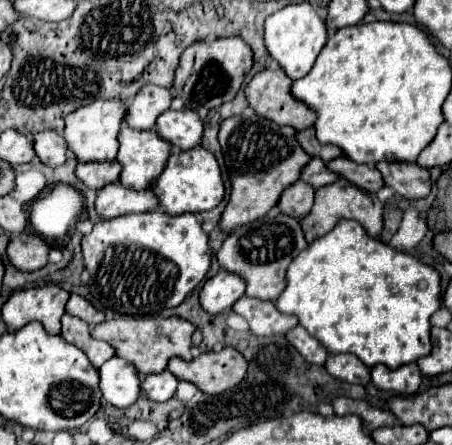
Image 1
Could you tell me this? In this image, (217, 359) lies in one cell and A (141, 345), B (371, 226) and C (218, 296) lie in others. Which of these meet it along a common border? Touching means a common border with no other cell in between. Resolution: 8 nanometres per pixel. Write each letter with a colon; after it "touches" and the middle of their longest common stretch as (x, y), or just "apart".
A: touches (179, 357)
B: apart
C: apart

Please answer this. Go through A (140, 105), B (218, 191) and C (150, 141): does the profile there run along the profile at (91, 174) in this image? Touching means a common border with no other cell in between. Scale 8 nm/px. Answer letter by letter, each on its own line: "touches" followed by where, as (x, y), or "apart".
A: apart
B: apart
C: touches (121, 168)

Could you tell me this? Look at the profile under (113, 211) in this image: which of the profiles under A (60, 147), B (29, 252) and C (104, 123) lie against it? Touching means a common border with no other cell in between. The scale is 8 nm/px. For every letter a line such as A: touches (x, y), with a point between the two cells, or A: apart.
A: apart
B: apart
C: apart

